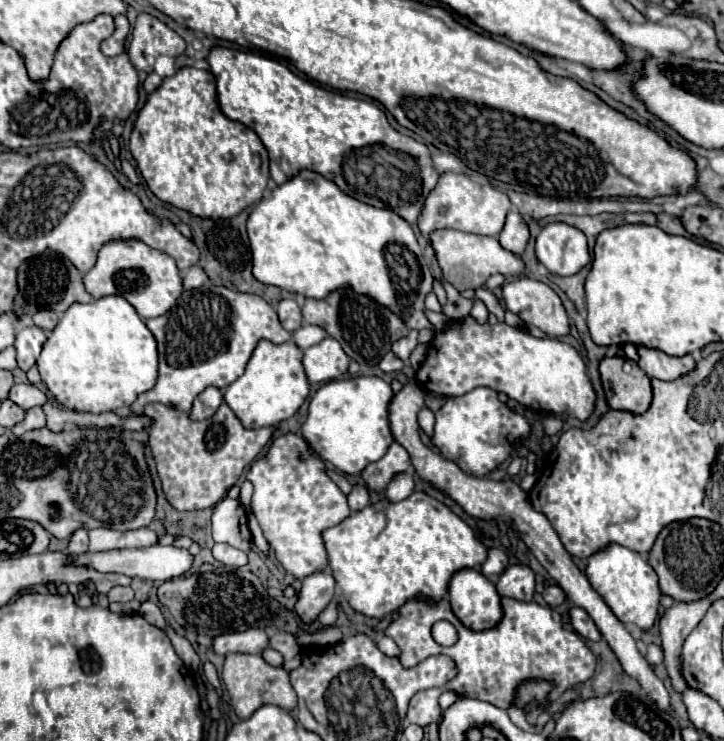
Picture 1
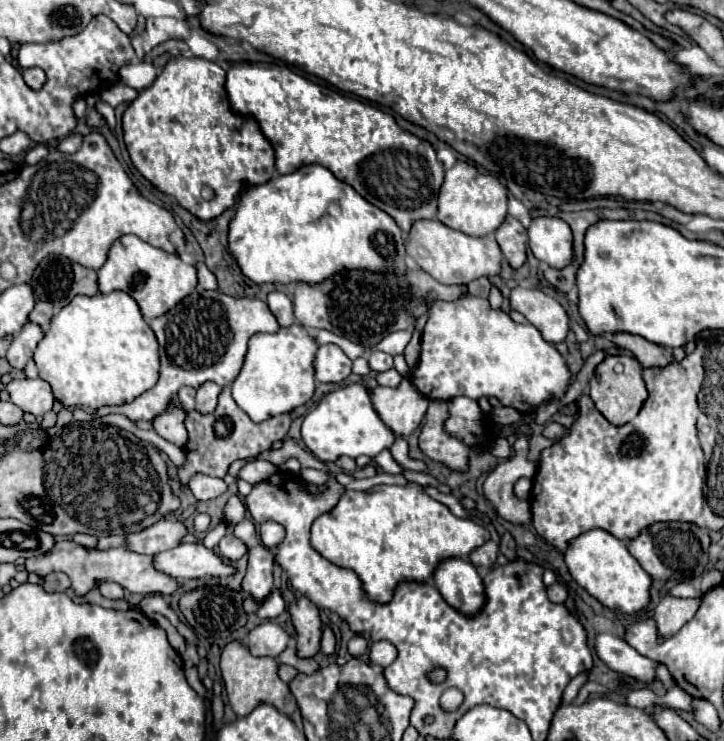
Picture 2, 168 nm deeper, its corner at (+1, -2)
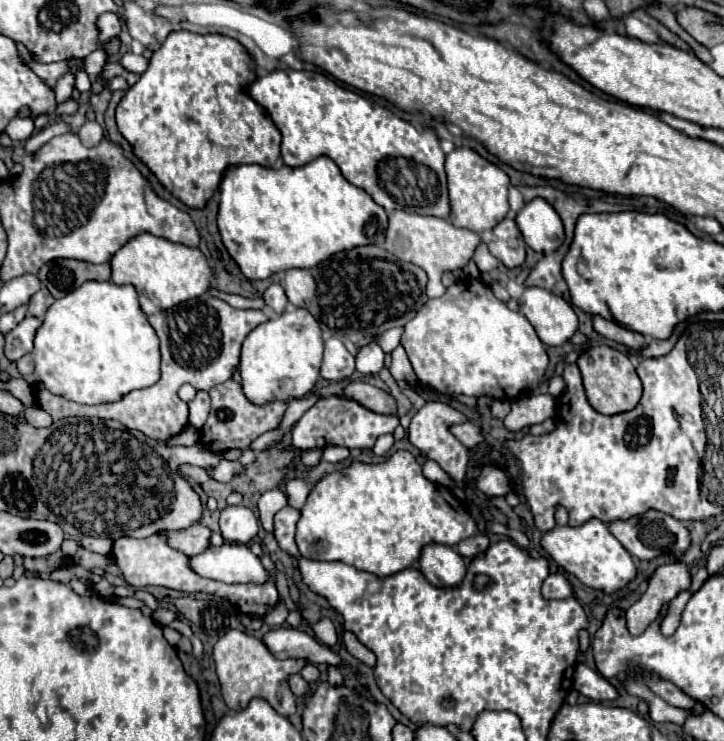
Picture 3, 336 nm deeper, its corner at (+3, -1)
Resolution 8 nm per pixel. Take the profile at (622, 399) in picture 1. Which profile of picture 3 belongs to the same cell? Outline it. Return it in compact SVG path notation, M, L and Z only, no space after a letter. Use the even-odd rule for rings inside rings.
M599 345L599 347L587 349L579 357L577 365L583 375L587 399L595 411L599 411L603 415L617 415L617 413L631 411L639 403L643 387L641 387L641 381L635 373L635 367L631 365L631 361L625 353L621 353L613 347L607 347L607 345Z

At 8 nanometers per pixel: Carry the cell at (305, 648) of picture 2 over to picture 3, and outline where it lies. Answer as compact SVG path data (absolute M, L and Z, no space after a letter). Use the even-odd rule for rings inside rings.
M231 629L227 631L213 647L213 659L217 667L217 677L221 683L221 695L229 709L243 711L251 699L263 697L277 713L289 717L297 709L297 697L291 693L287 685L287 677L291 673L299 673L307 661L303 659L275 659L265 647L263 641L251 637L243 631Z

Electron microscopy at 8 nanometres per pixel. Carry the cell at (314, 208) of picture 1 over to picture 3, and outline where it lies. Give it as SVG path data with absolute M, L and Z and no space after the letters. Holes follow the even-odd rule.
M317 157L303 167L265 169L261 165L239 165L227 169L223 175L219 203L219 231L223 245L233 261L239 265L247 279L267 279L273 273L287 269L311 269L343 249L355 249L359 245L383 245L387 231L387 213L377 205L363 189L351 185L329 157Z

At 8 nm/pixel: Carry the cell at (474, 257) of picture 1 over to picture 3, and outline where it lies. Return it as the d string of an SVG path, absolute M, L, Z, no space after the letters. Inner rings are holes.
M395 211L389 215L389 227L387 227L387 241L385 249L399 257L401 261L413 263L421 269L427 271L429 275L429 285L427 285L427 295L431 299L441 297L445 293L445 287L441 283L443 273L463 269L471 259L481 243L481 235L469 231L469 229L459 229L453 227L447 219L439 217L423 217L417 213L405 213L405 211Z

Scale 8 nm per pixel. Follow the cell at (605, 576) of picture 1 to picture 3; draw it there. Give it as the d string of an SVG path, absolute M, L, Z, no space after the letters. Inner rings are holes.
M591 519L579 527L555 527L553 531L543 535L541 547L559 567L575 575L583 585L589 585L597 591L605 591L609 595L621 591L627 583L631 583L637 577L633 557L623 549L623 545L611 535L607 525L599 519Z

